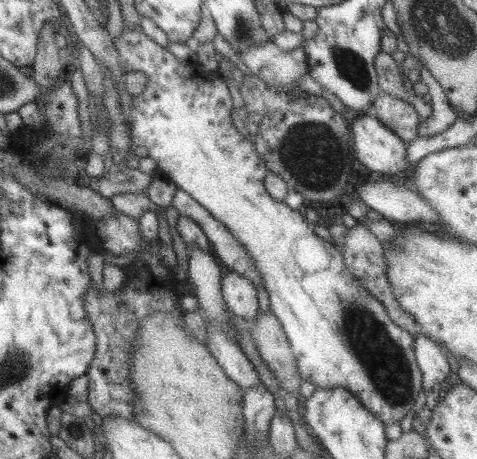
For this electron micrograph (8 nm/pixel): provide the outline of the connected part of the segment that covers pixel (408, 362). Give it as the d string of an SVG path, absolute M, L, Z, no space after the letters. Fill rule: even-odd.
M123 24L123 29L119 37L113 37L113 44L115 50L119 54L119 62L123 66L125 73L128 72L143 72L147 76L147 83L141 93L139 93L133 101L131 101L131 109L129 109L129 118L131 118L130 140L136 146L143 146L147 150L147 154L157 164L158 175L164 176L167 180L171 180L176 188L181 188L183 192L187 192L188 196L199 204L217 223L220 223L230 234L235 238L235 241L243 248L247 254L250 262L255 266L256 272L262 277L264 283L264 290L268 294L269 310L277 317L279 324L283 328L283 333L286 335L289 347L295 354L298 372L303 381L310 382L315 387L319 388L333 388L341 387L353 393L357 397L357 401L373 413L379 421L383 422L383 426L391 424L400 420L411 410L413 402L417 393L422 388L421 373L416 363L414 355L414 338L412 338L406 330L393 323L389 318L383 304L379 302L371 293L363 287L359 280L355 279L349 273L342 261L342 251L337 250L329 242L324 242L313 233L312 227L308 225L305 220L299 215L296 210L291 210L283 201L275 201L269 197L267 191L264 189L264 176L268 173L267 167L255 148L253 142L249 138L245 138L243 134L237 132L237 128L233 126L231 112L233 108L231 105L231 97L229 97L229 90L225 86L225 80L221 80L219 71L205 71L201 65L193 61L183 61L177 59L173 54L169 53L167 49L162 48L155 43L151 38L147 37L139 25L127 27Z

